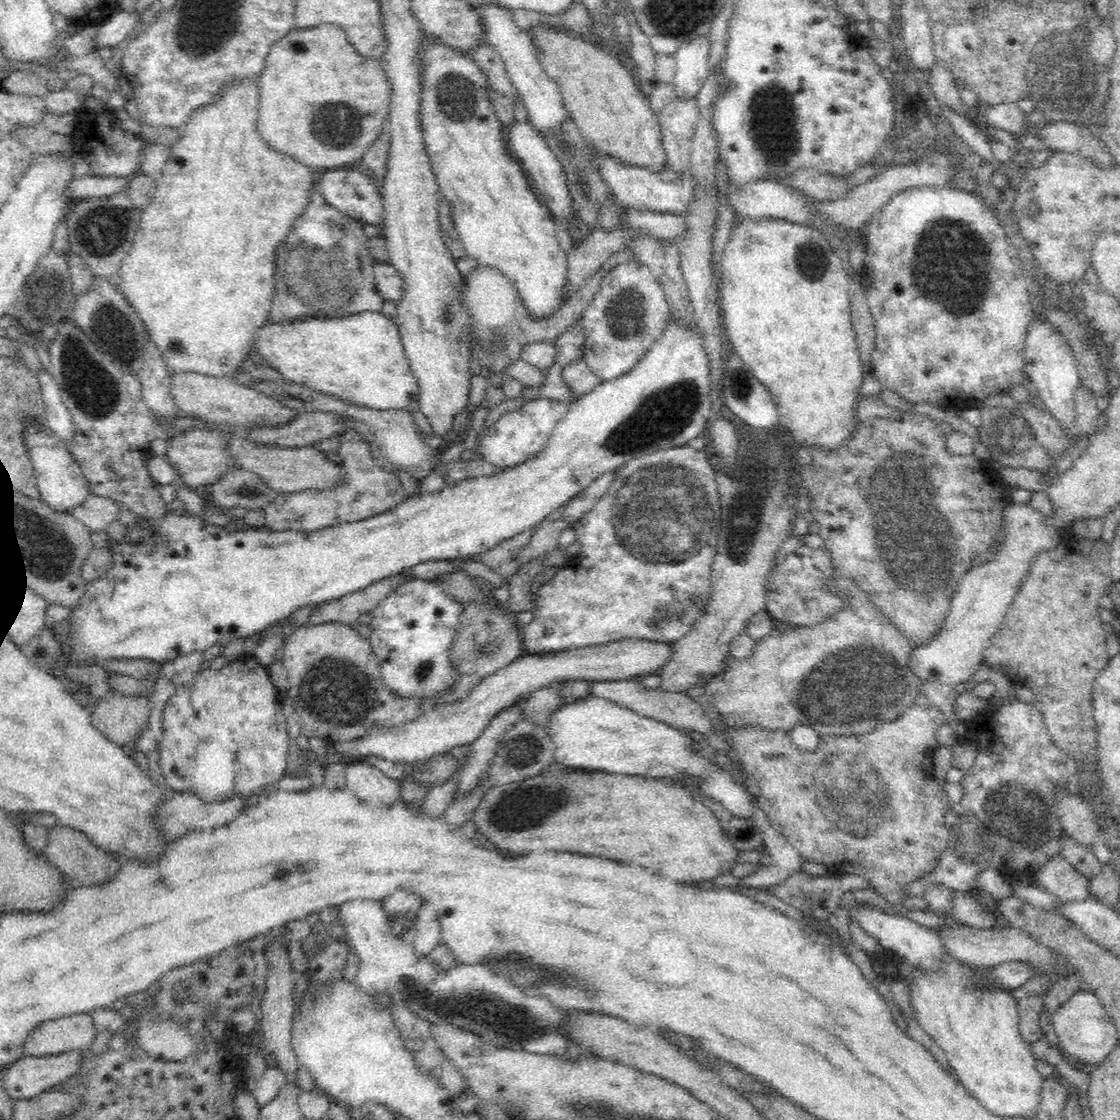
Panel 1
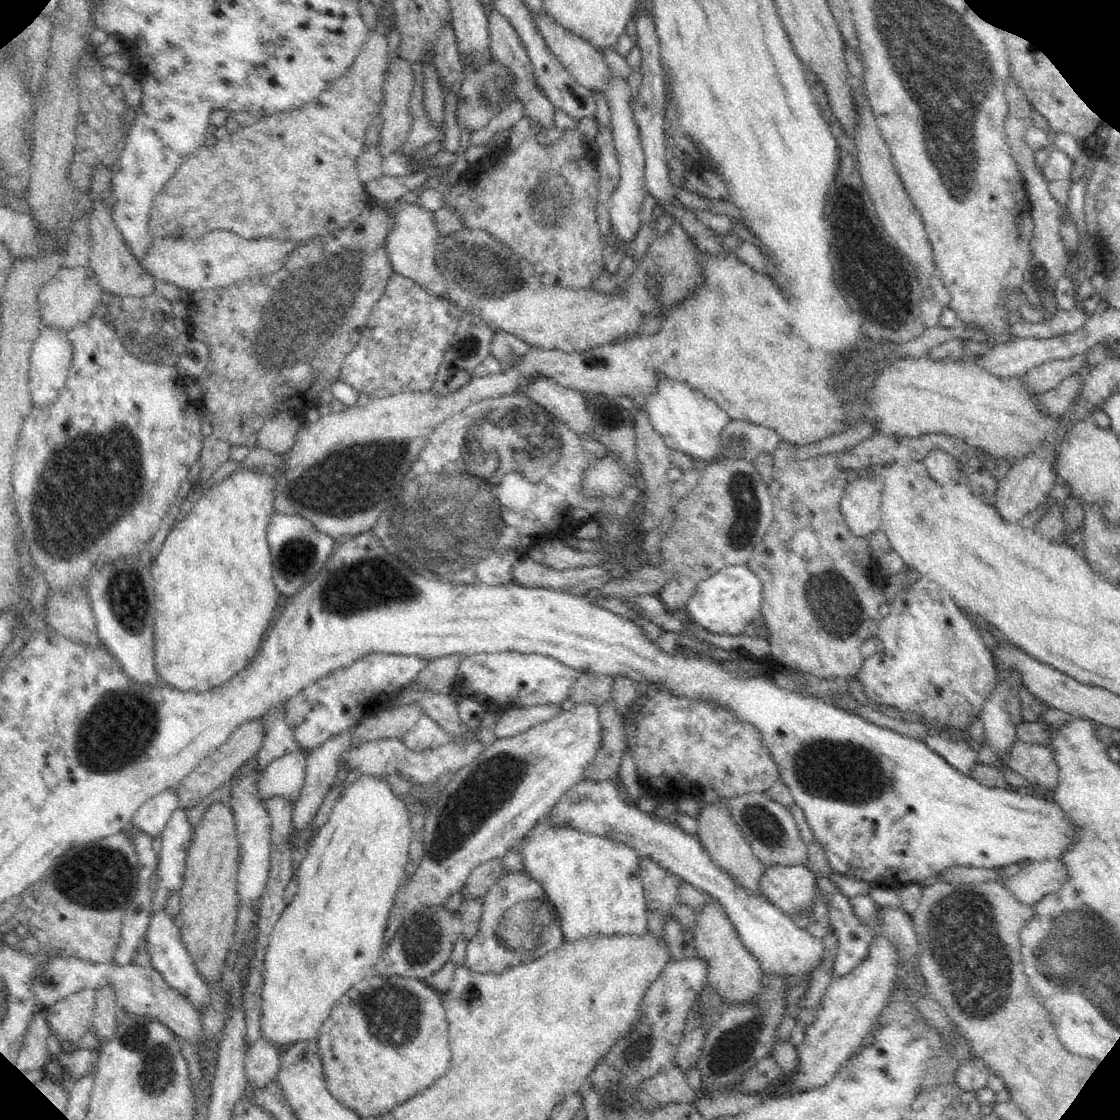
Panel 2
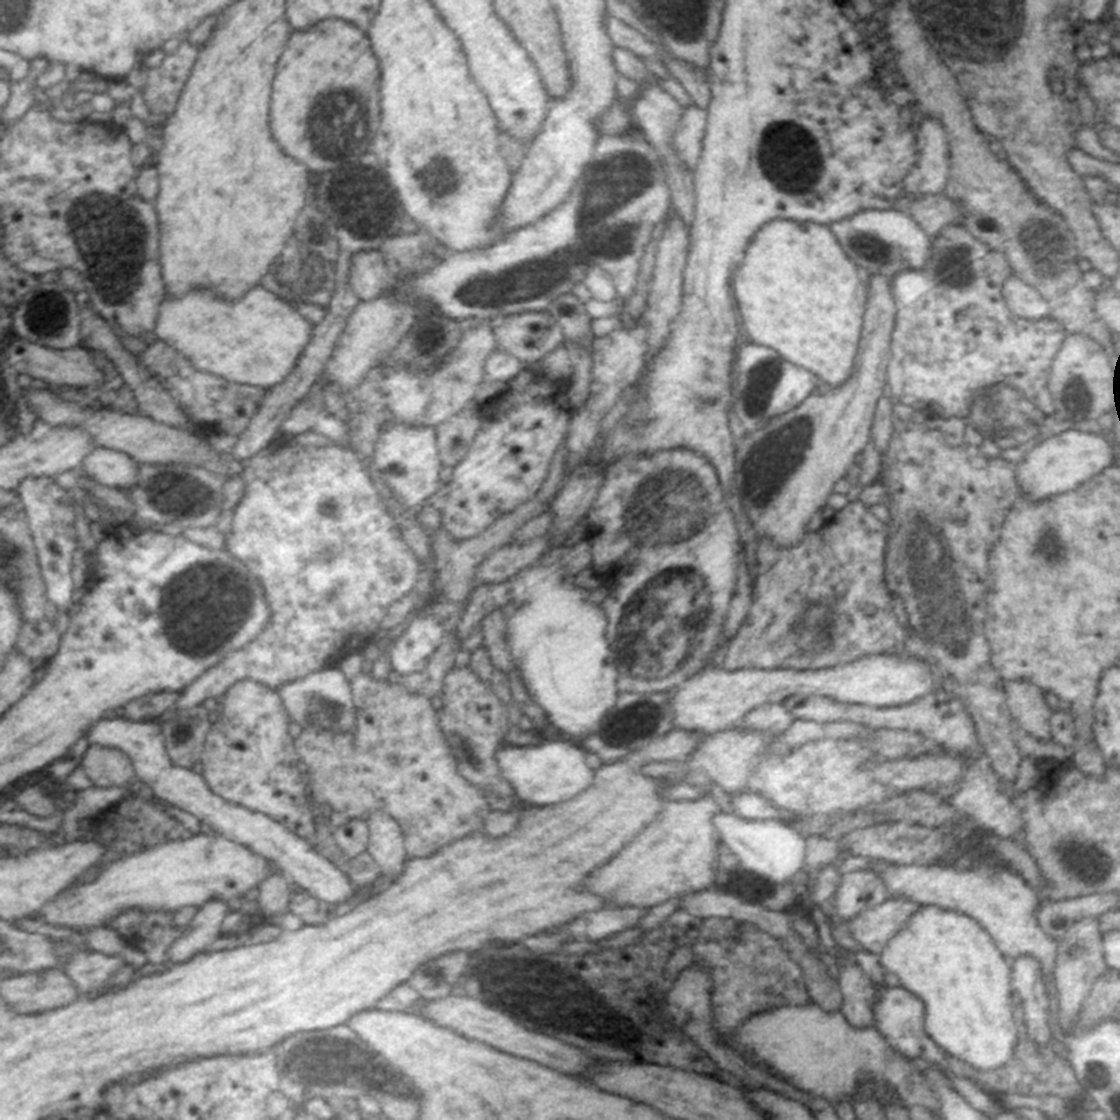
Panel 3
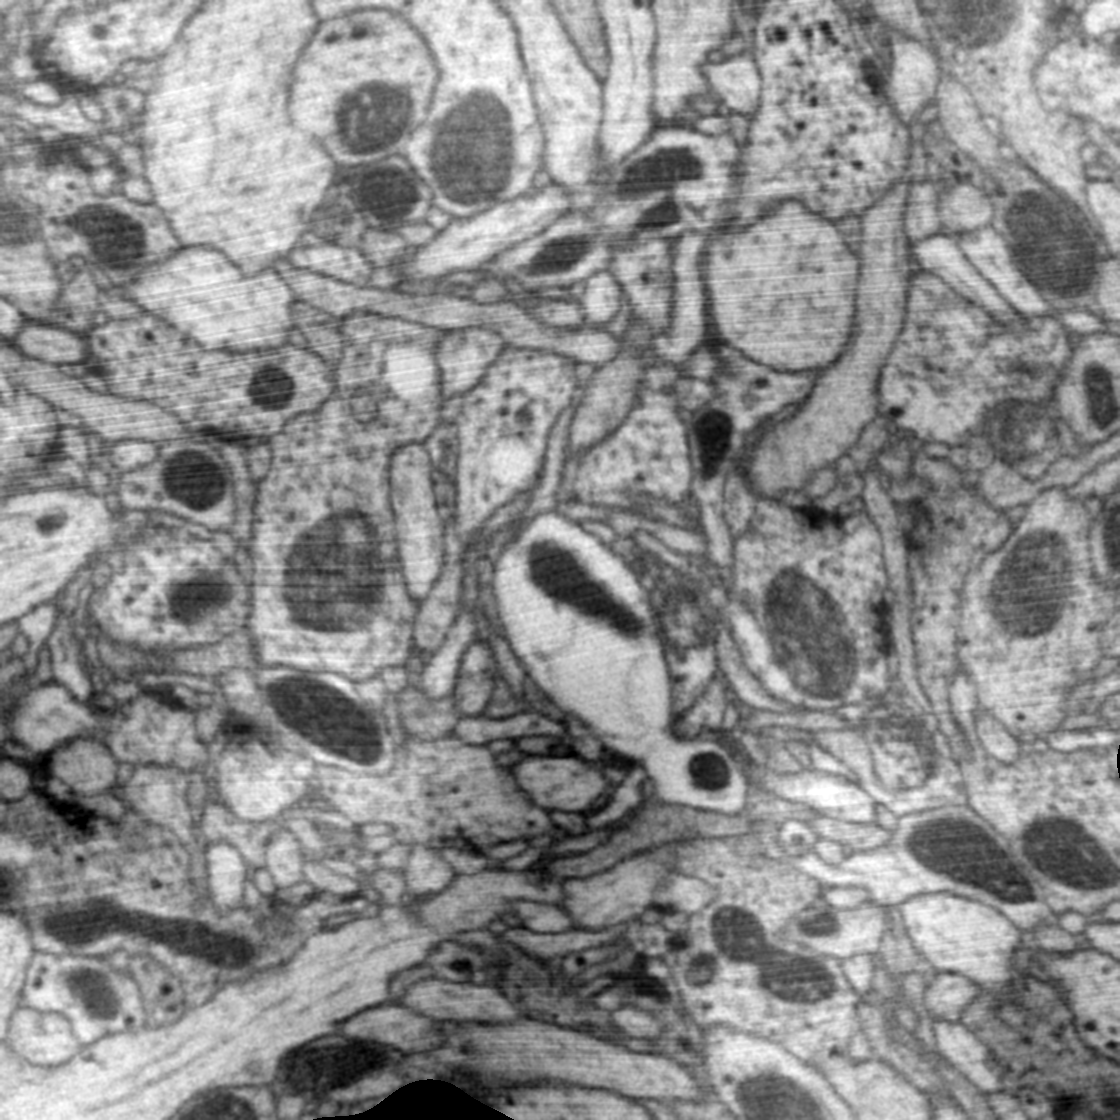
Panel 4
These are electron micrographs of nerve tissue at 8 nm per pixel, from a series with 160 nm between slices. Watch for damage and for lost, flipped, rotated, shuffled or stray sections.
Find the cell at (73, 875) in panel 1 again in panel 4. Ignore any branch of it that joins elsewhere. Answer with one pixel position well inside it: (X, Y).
(7, 780)

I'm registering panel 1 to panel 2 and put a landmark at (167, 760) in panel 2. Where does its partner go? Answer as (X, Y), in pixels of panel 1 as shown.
(718, 148)

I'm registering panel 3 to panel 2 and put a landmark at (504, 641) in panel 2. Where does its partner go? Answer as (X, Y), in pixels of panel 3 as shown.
(541, 464)

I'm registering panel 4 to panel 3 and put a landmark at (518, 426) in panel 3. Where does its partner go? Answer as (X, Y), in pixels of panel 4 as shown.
(497, 408)

